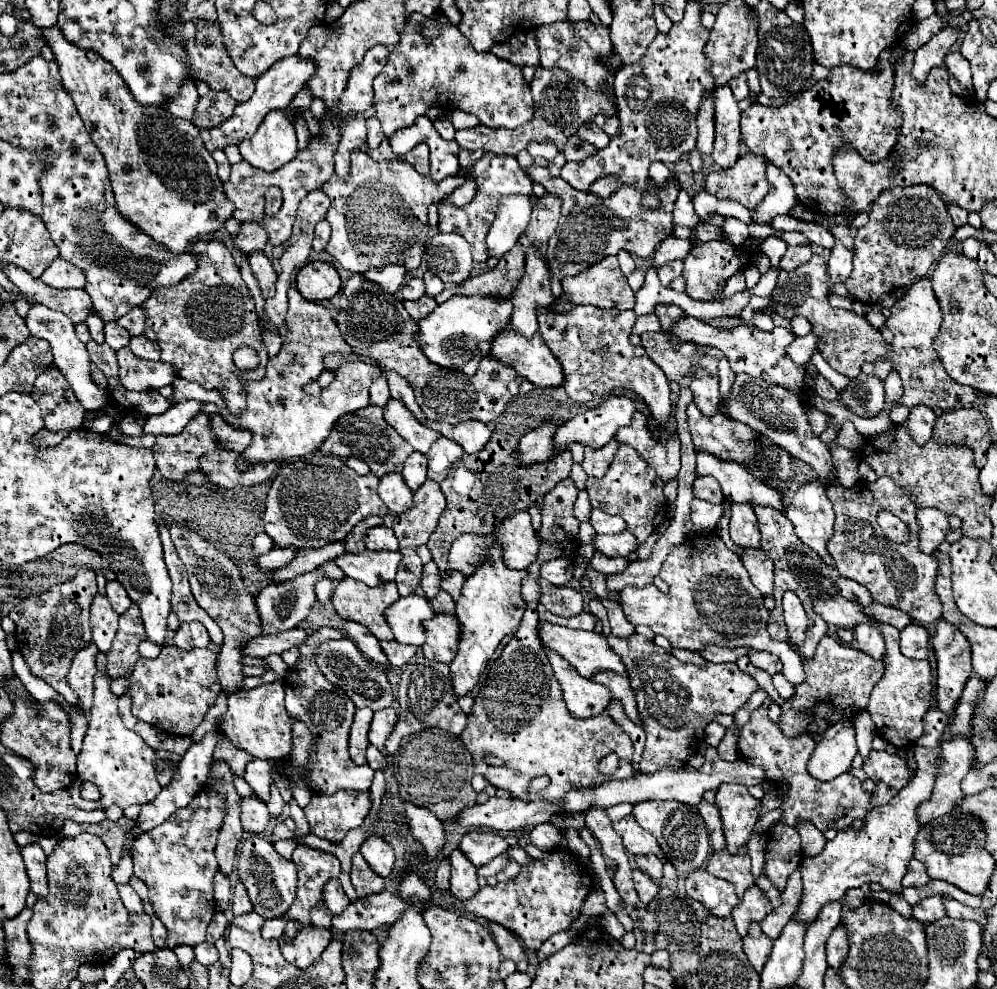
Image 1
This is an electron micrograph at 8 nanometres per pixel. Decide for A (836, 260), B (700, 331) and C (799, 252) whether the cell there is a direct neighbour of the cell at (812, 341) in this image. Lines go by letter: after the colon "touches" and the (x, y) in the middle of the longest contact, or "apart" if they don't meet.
A: apart
B: touches (790, 355)
C: apart

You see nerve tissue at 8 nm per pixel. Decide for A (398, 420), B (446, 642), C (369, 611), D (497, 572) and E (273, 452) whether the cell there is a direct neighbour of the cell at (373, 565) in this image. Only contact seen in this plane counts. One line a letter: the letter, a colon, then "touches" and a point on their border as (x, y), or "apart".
A: apart
B: apart
C: touches (365, 583)
D: apart
E: apart

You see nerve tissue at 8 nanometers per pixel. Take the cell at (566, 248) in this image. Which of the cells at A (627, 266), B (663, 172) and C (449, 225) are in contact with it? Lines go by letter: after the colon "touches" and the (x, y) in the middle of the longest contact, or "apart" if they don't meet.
A: touches (627, 251)
B: touches (658, 182)
C: touches (529, 176)

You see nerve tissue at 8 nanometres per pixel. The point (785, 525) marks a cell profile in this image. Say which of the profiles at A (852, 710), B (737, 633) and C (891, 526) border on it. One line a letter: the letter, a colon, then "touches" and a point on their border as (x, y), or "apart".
A: touches (816, 646)
B: touches (769, 632)
C: apart

